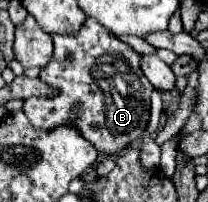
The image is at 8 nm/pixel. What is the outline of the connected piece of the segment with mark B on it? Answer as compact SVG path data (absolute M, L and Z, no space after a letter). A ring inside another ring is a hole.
M87 19L77 35L53 35L55 51L49 65L45 65L39 73L39 79L55 89L57 93L51 97L29 97L23 103L23 111L31 125L43 131L53 131L55 127L73 127L77 129L101 155L113 157L127 149L129 143L139 139L149 123L151 113L151 99L149 91L153 91L151 83L145 79L141 71L141 55L127 43L119 41L117 37L109 35L101 23L95 19Z

